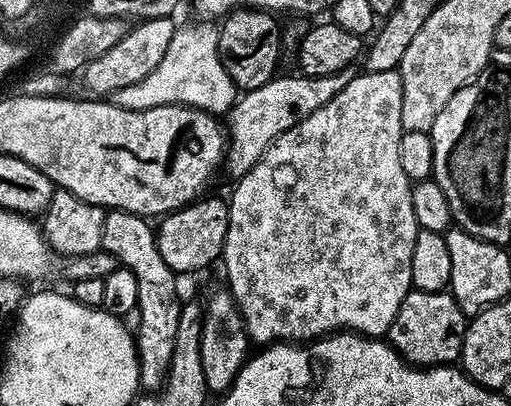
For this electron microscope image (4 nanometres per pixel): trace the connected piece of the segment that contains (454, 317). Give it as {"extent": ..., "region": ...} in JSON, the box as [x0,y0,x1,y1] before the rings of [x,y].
{"extent":[387,289,467,367],"region":[[[414,289],[403,297],[403,305],[399,305],[399,313],[389,326],[387,342],[414,367],[453,365],[460,360],[466,326],[467,316],[448,290],[427,293]]]}

